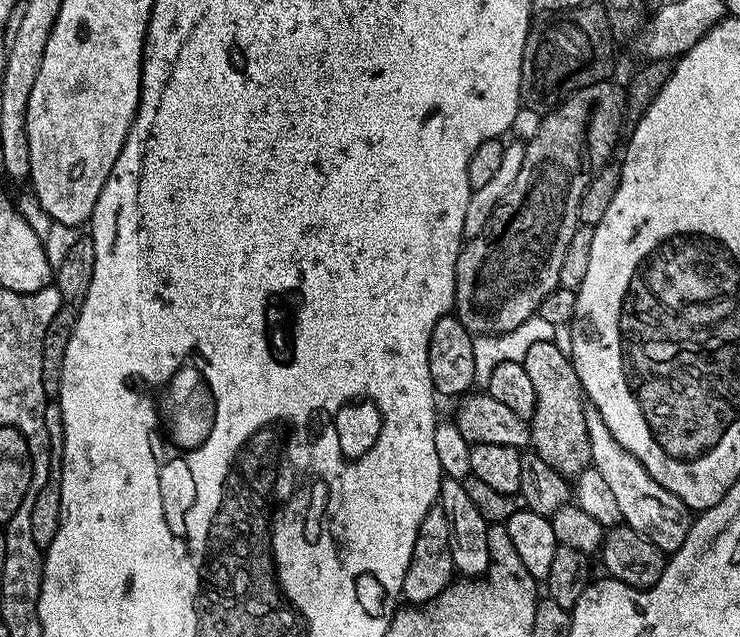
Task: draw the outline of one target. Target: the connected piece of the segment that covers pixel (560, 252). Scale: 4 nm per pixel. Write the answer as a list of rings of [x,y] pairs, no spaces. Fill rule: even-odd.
[[[611,79],[600,80],[585,88],[579,88],[570,96],[563,97],[556,107],[536,128],[532,141],[524,144],[522,170],[514,178],[514,186],[502,198],[502,202],[490,214],[490,222],[482,234],[471,237],[461,247],[456,263],[456,302],[454,315],[476,336],[497,336],[522,326],[526,318],[537,315],[542,298],[560,287],[562,258],[566,258],[566,246],[574,238],[576,225],[580,223],[580,203],[586,186],[597,172],[609,163],[620,127],[625,127],[625,89],[612,84]]]

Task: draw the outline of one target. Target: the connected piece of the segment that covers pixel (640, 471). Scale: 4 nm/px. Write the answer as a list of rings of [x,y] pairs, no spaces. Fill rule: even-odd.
[[[585,407],[584,413],[586,434],[590,434],[591,467],[596,468],[598,474],[602,474],[602,478],[606,478],[606,486],[610,486],[610,491],[614,493],[619,519],[627,527],[638,530],[638,534],[650,538],[650,542],[654,542],[654,546],[658,546],[661,552],[676,552],[682,546],[682,542],[686,542],[694,519],[693,513],[682,502],[682,498],[670,494],[670,490],[658,486],[658,482],[650,478],[646,466],[642,466],[642,462],[638,462],[638,458],[634,458],[634,454],[630,454],[630,450],[626,450],[622,442],[614,438],[614,434],[610,434],[609,427],[596,408]]]

